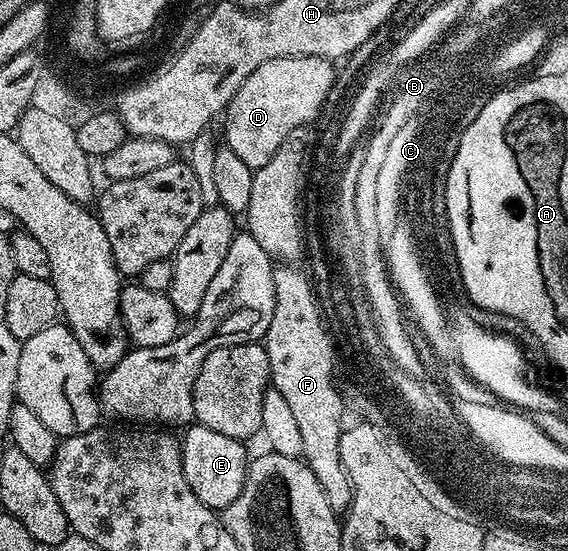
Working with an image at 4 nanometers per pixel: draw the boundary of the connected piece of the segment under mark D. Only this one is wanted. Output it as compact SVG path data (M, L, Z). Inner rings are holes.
M283 57L262 63L258 71L244 80L228 104L223 139L226 145L253 171L270 163L270 155L282 147L290 131L316 121L319 96L327 77L326 66L316 57Z

